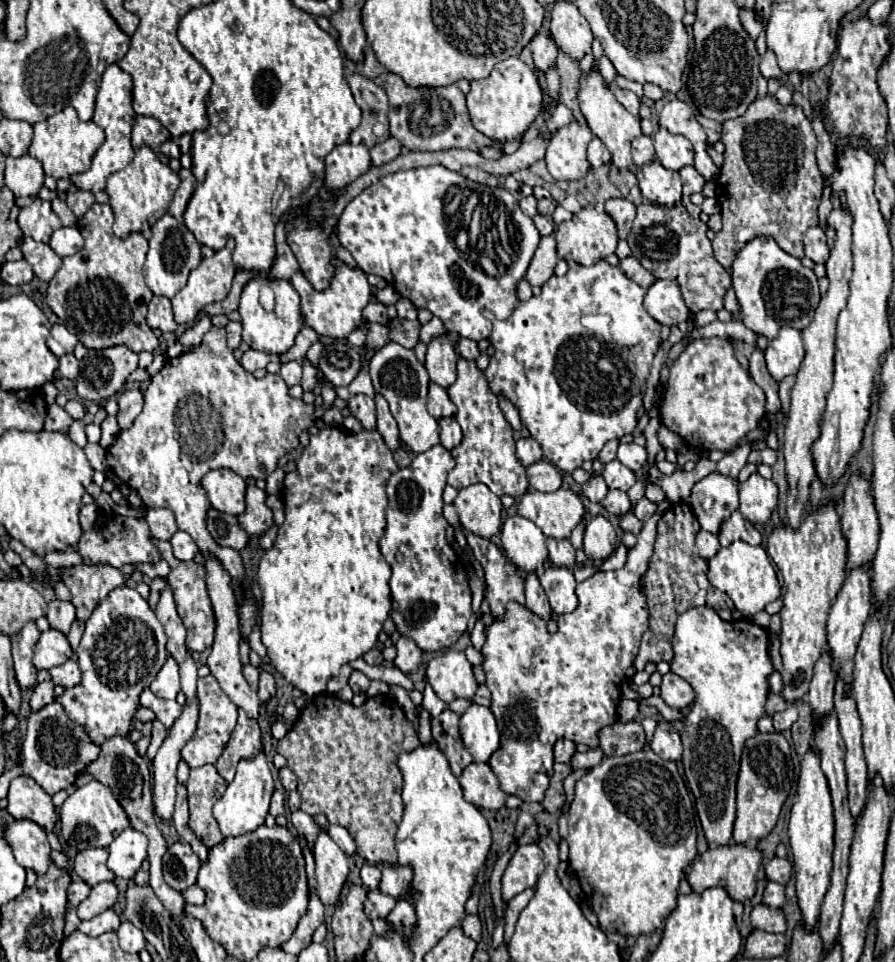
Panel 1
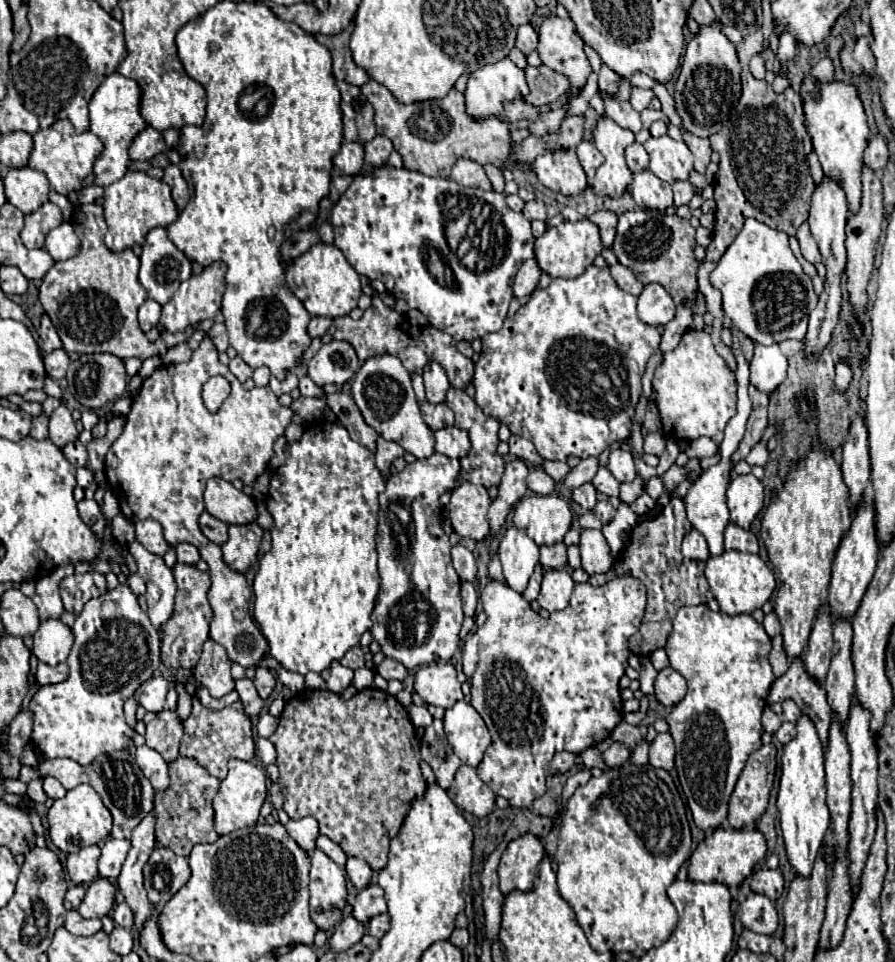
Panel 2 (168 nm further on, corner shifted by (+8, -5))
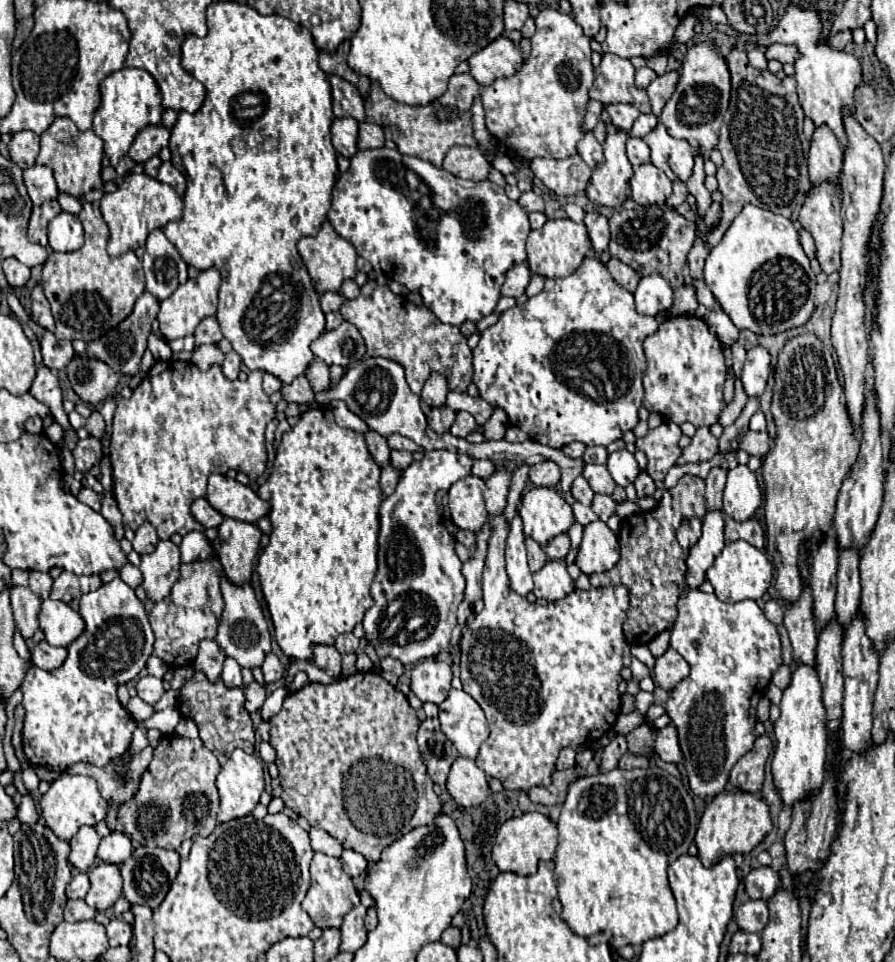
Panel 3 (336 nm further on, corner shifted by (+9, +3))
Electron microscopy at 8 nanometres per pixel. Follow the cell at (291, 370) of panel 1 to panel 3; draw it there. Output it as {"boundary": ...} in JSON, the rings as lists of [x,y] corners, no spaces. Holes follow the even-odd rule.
{"boundary":[[[269,373],[263,375],[263,391],[265,391],[267,395],[273,395],[275,391],[279,391],[281,385],[283,385],[283,383],[281,383],[277,377],[273,377],[273,375],[269,375]]]}

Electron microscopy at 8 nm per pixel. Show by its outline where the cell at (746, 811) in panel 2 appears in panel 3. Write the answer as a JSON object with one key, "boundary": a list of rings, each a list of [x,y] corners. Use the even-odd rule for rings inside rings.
{"boundary":[[[761,735],[755,739],[755,745],[749,753],[745,753],[733,767],[727,789],[745,789],[749,793],[757,793],[763,785],[765,777],[765,763],[771,755],[773,741],[767,735]]]}

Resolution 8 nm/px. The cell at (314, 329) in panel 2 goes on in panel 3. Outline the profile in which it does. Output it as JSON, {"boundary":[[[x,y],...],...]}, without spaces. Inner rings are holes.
{"boundary":[[[323,293],[321,295],[321,309],[323,309],[323,313],[339,311],[339,307],[343,305],[343,301],[345,301],[343,293]]]}

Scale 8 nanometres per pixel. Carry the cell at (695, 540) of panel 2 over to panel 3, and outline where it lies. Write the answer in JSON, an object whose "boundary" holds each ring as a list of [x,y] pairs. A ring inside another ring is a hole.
{"boundary":[[[699,517],[685,519],[681,523],[681,527],[677,529],[677,541],[685,551],[689,551],[689,547],[693,547],[699,537],[701,537],[701,519]]]}

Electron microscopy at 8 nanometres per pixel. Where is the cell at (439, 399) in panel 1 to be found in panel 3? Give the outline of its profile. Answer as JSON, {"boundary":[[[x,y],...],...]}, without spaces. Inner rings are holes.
{"boundary":[[[449,407],[431,409],[431,411],[427,413],[427,421],[429,421],[429,427],[431,427],[435,433],[443,435],[443,433],[447,433],[449,427],[453,425],[453,421],[455,421],[455,411],[451,411]]]}

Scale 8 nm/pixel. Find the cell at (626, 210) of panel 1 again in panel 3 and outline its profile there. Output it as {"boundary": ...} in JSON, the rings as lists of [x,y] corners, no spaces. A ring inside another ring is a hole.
{"boundary":[[[587,213],[585,215],[585,225],[589,229],[589,239],[591,239],[591,249],[601,255],[607,245],[609,245],[609,225],[607,225],[607,217],[599,215],[599,213]]]}

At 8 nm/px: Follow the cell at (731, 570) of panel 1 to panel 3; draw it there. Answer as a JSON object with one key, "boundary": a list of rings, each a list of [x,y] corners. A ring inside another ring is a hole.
{"boundary":[[[745,541],[727,543],[725,549],[715,557],[713,567],[707,571],[707,581],[713,585],[715,595],[725,603],[761,599],[771,585],[771,579],[773,579],[773,565],[765,557],[765,553]]]}

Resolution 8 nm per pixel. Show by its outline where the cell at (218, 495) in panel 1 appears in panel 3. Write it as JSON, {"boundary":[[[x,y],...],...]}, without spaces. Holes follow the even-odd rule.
{"boundary":[[[211,475],[207,501],[223,515],[247,523],[257,523],[269,513],[269,503],[261,501],[251,487],[225,475]]]}

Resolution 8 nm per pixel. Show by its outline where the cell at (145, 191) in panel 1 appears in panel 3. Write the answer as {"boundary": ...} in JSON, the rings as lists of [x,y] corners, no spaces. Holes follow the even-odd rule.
{"boundary":[[[133,173],[133,175],[125,177],[123,183],[119,183],[115,193],[105,193],[101,197],[99,209],[111,231],[107,251],[111,257],[117,257],[121,253],[143,247],[147,235],[153,229],[161,229],[171,221],[179,221],[181,213],[183,213],[183,199],[169,185],[149,177],[145,173],[139,173],[139,175]]]}

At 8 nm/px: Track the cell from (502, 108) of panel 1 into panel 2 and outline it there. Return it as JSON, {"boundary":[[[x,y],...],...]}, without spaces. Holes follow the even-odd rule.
{"boundary":[[[508,57],[494,63],[494,65],[484,65],[478,71],[474,71],[468,79],[466,87],[466,113],[474,117],[474,121],[484,121],[486,117],[498,117],[502,119],[502,109],[506,109],[506,101],[522,99],[528,97],[528,83],[524,77],[524,71],[518,69]]]}

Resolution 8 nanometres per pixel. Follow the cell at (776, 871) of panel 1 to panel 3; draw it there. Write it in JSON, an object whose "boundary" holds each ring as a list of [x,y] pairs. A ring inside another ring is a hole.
{"boundary":[[[771,867],[753,869],[745,877],[745,891],[747,891],[749,899],[763,899],[763,901],[767,901],[769,897],[773,897],[773,893],[779,889],[779,885],[781,885],[781,879],[779,879],[779,875]]]}

